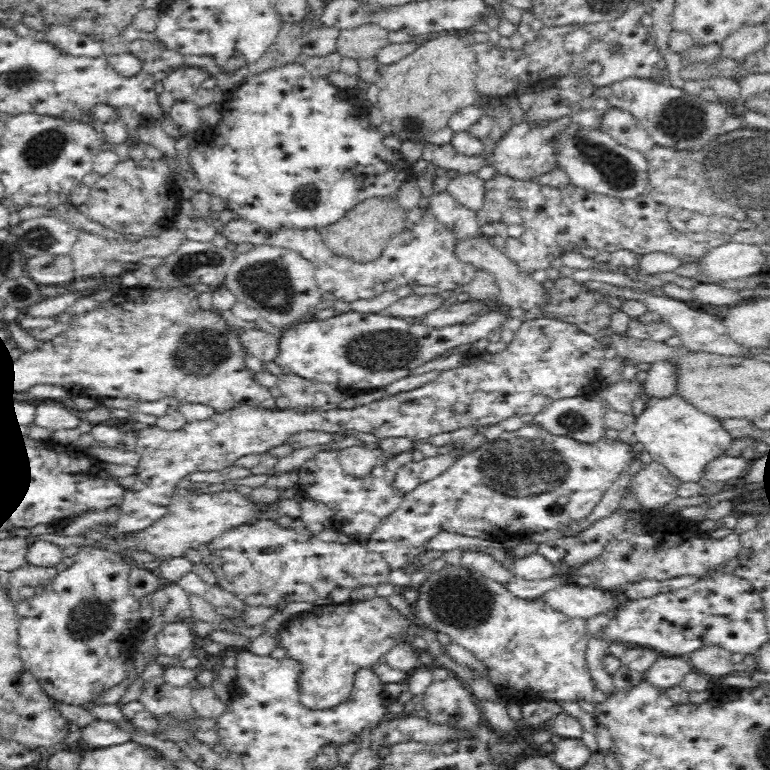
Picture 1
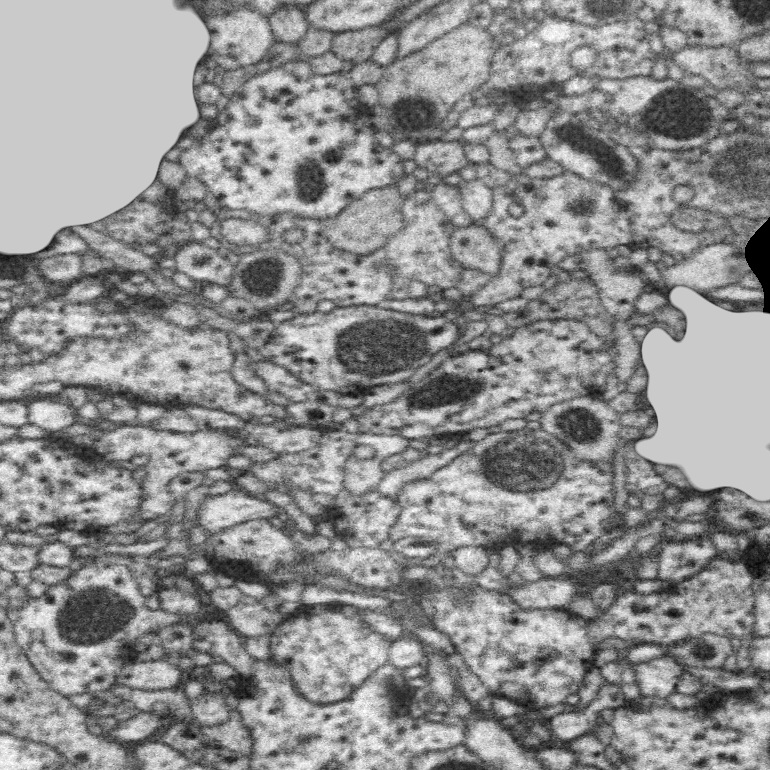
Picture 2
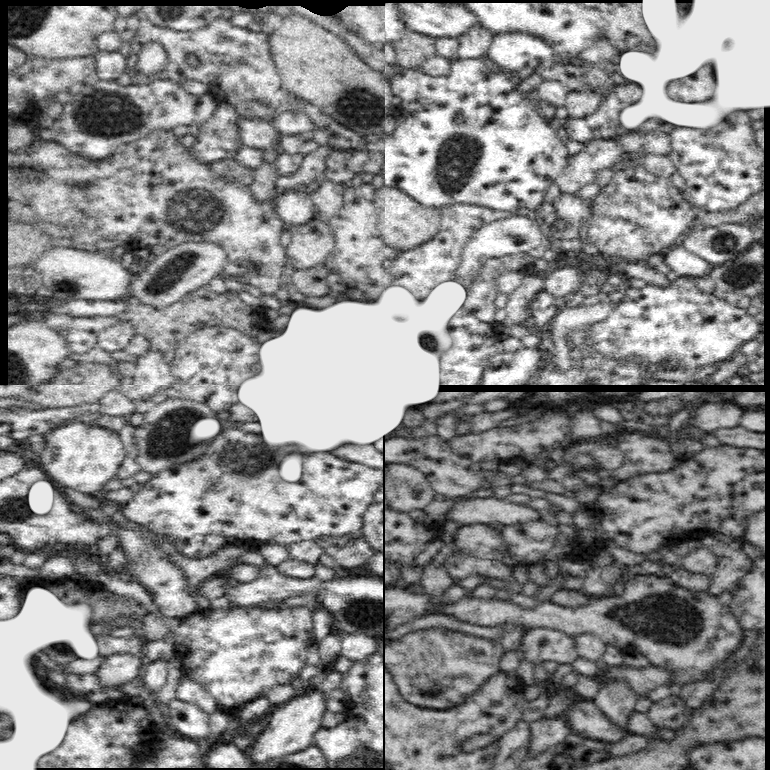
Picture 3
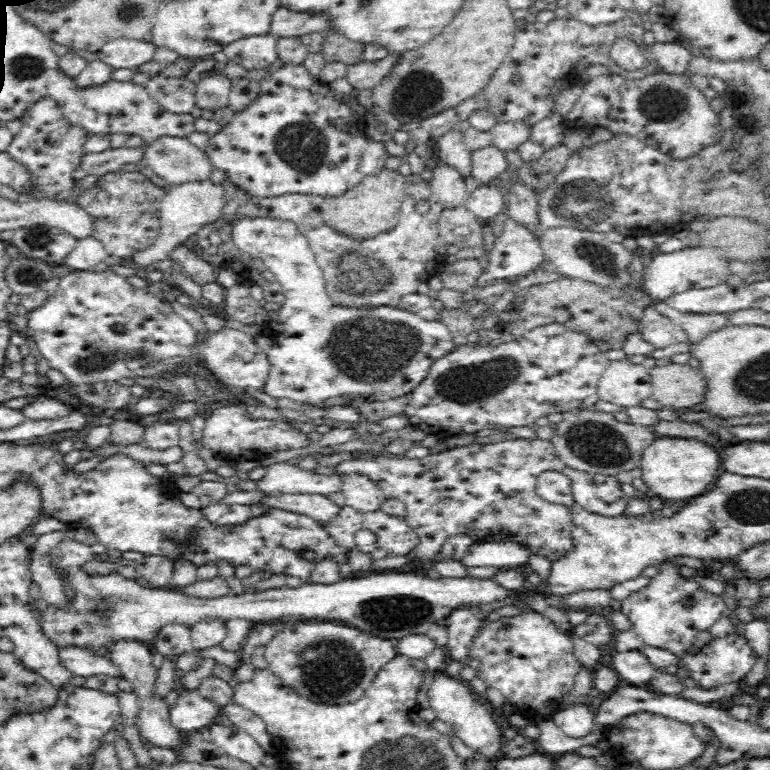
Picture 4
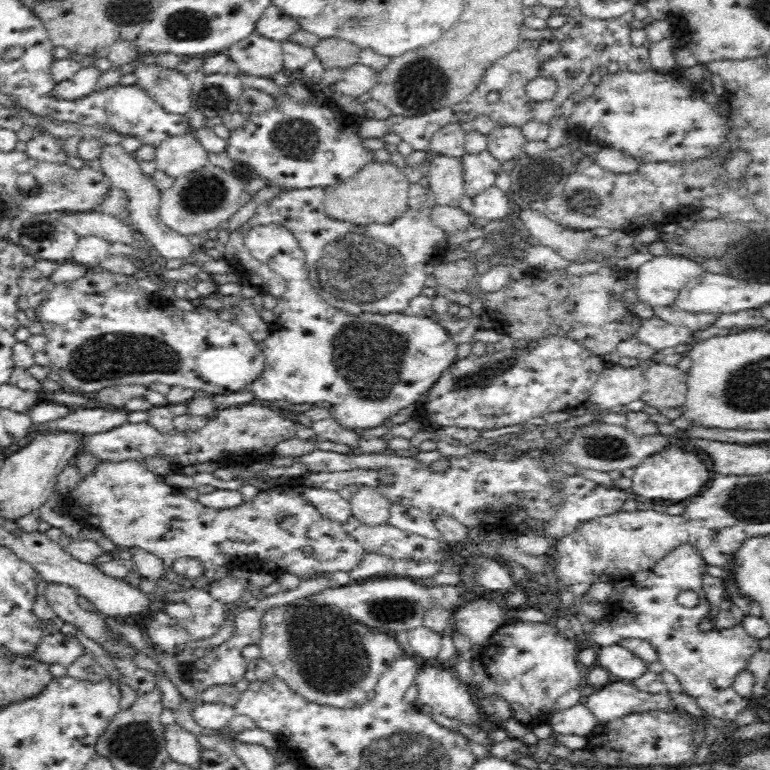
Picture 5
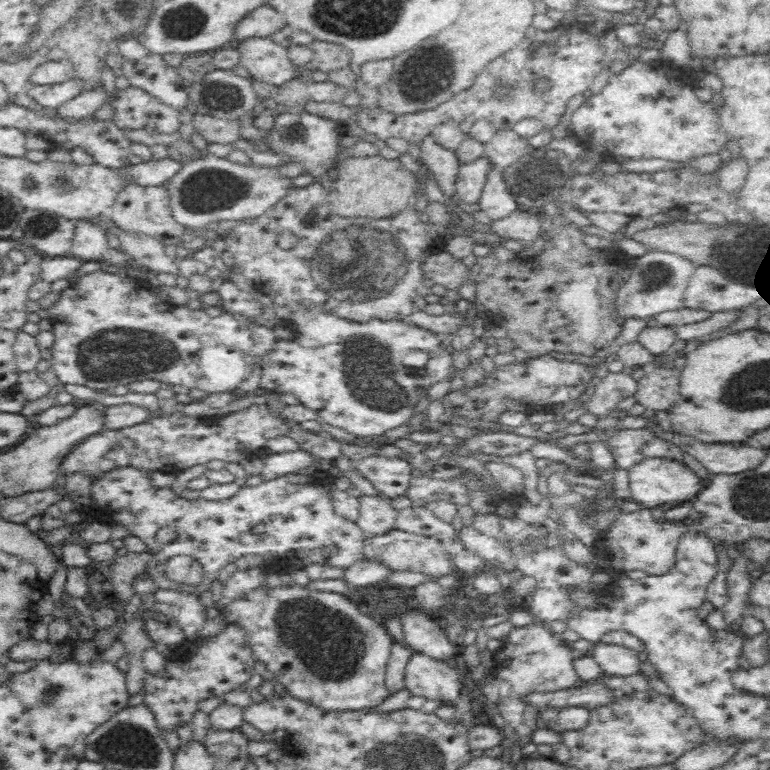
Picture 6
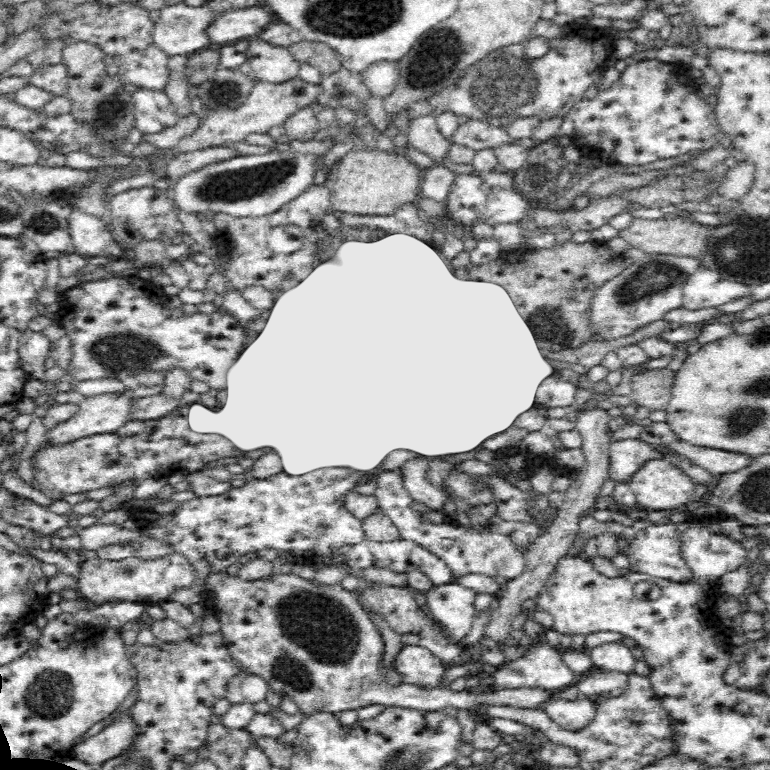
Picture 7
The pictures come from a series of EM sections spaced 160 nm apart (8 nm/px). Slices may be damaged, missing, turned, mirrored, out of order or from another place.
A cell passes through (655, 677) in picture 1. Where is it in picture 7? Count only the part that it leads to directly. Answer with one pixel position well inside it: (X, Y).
(611, 657)

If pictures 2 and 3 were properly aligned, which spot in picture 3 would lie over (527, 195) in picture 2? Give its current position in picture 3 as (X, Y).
(249, 200)

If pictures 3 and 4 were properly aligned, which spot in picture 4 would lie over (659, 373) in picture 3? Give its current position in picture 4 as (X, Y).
(103, 371)

